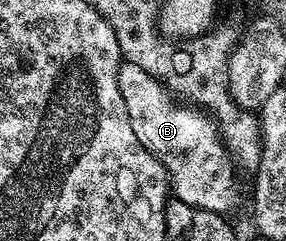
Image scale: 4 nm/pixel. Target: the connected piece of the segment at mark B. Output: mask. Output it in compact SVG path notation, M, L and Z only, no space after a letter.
M123 61L118 68L118 87L120 96L124 96L124 108L128 108L128 120L132 120L132 132L160 160L173 197L184 204L225 215L234 198L236 168L226 153L214 119L201 109L175 100L140 64Z

